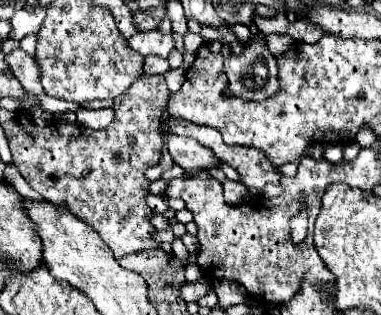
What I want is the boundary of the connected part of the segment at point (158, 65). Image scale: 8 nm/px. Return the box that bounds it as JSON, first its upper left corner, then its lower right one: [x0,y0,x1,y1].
[144,56,168,76]

